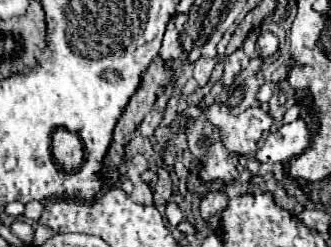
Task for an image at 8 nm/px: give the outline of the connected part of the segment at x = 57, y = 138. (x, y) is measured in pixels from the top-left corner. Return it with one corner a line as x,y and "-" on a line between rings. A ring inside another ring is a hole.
58,128
52,134
52,152
58,162
58,166
66,168
66,152
84,152
80,136
74,132
68,132
66,128

